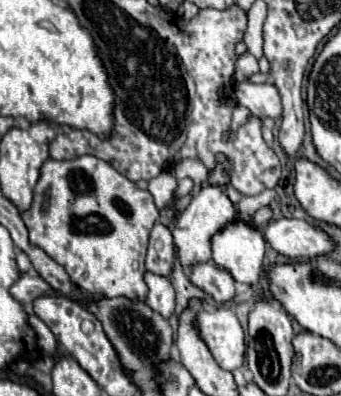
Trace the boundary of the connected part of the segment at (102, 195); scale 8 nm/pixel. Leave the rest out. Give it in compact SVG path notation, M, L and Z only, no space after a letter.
M82 155L68 161L46 159L40 169L32 205L20 215L28 229L30 243L62 265L76 287L88 293L102 293L106 297L128 297L132 301L146 299L148 287L144 283L144 259L152 225L158 219L158 209L148 191L138 189L130 179L114 171L110 163L94 155Z

